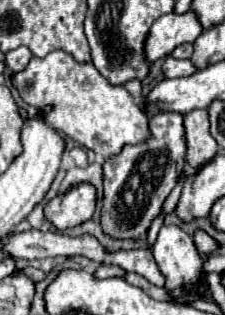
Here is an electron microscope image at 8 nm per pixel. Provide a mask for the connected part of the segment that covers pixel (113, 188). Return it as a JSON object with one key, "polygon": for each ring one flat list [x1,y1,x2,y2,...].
{"polygon":[[157,112,149,122,151,138,147,144,127,146,121,154,107,158,103,164,103,218,101,226,105,234,113,238,145,238,149,224,159,214,165,198,177,184,177,178,185,166,185,128,183,114]]}

